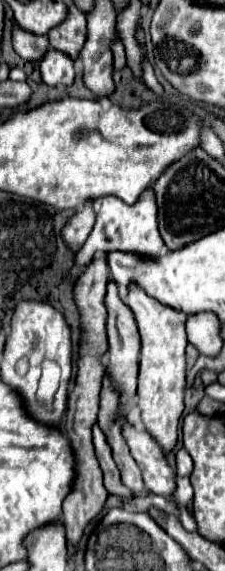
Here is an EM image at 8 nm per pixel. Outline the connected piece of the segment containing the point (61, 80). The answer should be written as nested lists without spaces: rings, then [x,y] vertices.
[[[51,47],[41,59],[41,77],[47,85],[71,85],[75,79],[75,61]]]

